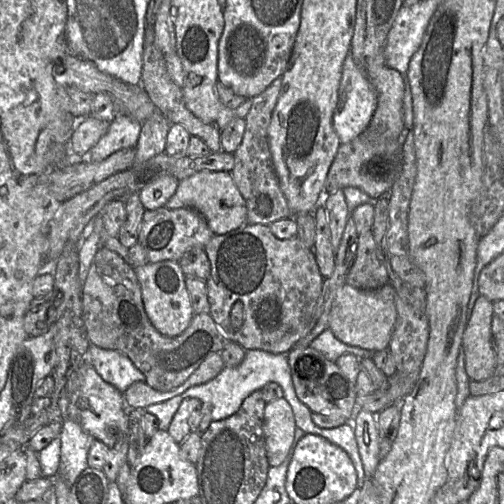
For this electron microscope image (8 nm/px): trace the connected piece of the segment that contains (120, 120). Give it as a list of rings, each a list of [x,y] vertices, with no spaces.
[[[117,114],[109,123],[108,131],[82,157],[85,162],[100,162],[111,154],[122,150],[136,148],[142,123],[125,115]]]

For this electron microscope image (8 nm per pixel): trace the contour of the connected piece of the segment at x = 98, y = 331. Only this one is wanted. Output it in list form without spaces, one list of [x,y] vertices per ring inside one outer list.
[[[102,246],[96,252],[83,284],[82,318],[91,344],[124,353],[145,375],[145,382],[159,392],[169,392],[183,384],[210,354],[220,353],[231,342],[209,314],[195,314],[188,328],[179,336],[167,337],[159,333],[145,312],[134,267],[117,253]]]

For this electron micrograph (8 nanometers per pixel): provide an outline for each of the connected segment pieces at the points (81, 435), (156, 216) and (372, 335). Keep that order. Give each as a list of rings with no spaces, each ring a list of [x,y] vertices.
[[[72,419],[64,420],[59,437],[61,460],[57,476],[71,487],[78,476],[89,467],[88,452],[95,439]]]
[[[193,208],[145,210],[139,229],[138,243],[146,251],[150,263],[171,260],[179,262],[194,247],[203,248],[214,236],[205,218]]]
[[[390,283],[374,290],[365,290],[344,284],[333,301],[328,324],[334,336],[343,343],[367,351],[388,349],[397,311],[395,290]]]

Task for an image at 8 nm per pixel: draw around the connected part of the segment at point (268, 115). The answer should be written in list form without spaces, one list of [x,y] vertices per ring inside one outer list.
[[[282,78],[275,79],[261,94],[252,98],[252,106],[247,114],[246,129],[241,144],[233,153],[232,178],[246,202],[247,223],[269,225],[283,218],[291,218],[292,213],[281,190],[272,160],[269,145],[269,125],[281,91]]]

